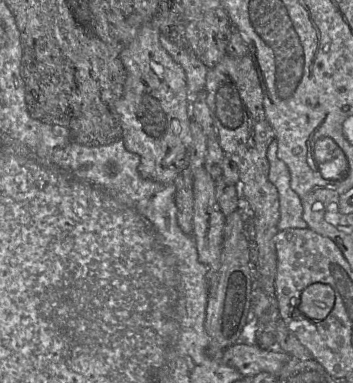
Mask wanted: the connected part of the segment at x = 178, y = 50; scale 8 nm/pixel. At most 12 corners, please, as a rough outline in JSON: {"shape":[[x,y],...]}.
{"shape":[[162,34],[162,47],[184,69],[189,97],[203,91],[209,68],[193,50]]}

